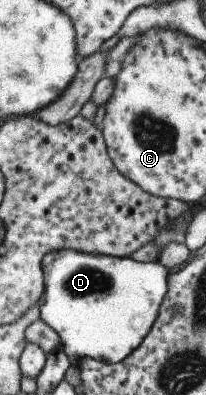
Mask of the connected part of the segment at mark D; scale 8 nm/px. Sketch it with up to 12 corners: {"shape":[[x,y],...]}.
{"shape":[[49,251],[38,317],[116,364],[168,291],[158,261]]}

